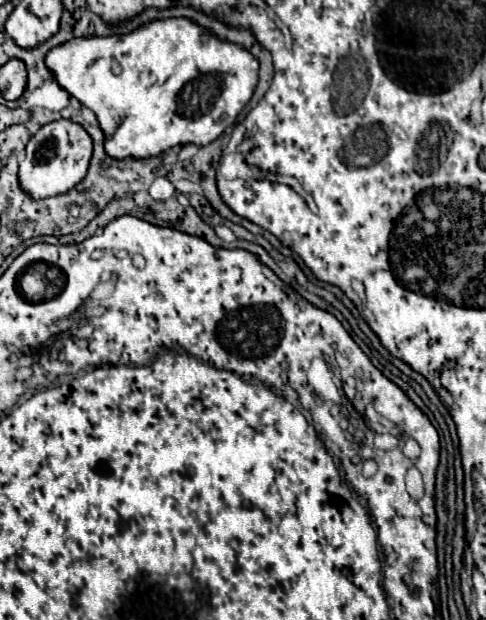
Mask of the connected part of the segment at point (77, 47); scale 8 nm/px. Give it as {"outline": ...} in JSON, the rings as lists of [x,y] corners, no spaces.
{"outline":[[[186,17],[150,21],[126,35],[74,37],[52,47],[46,55],[46,65],[72,97],[96,113],[106,133],[104,147],[108,155],[116,159],[128,155],[136,155],[136,159],[158,155],[174,145],[212,143],[236,121],[258,85],[258,59],[252,51],[244,45],[214,37]]]}

